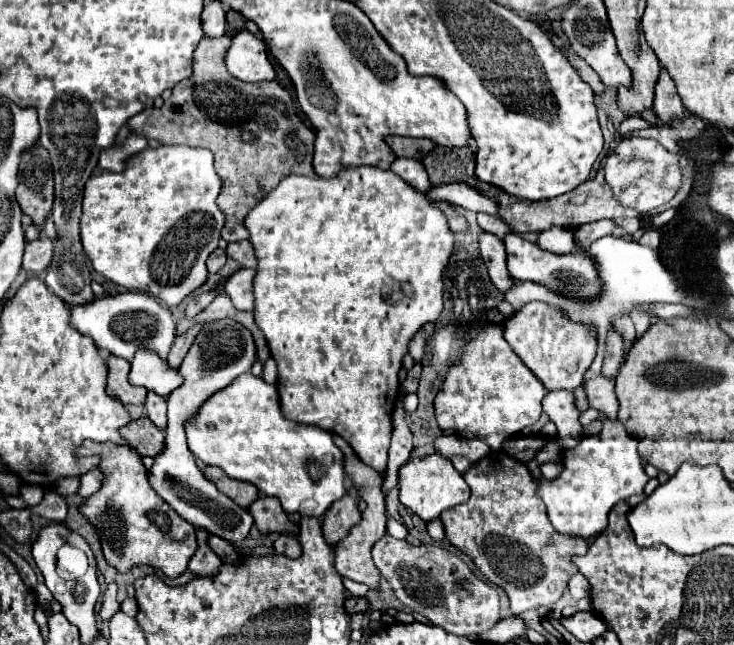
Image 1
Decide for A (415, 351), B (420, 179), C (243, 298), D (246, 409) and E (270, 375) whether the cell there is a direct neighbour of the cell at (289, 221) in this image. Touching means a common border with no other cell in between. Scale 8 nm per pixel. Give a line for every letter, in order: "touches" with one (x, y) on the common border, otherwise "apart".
A: touches (415, 335)
B: touches (407, 182)
C: touches (253, 289)
D: touches (296, 421)
E: touches (277, 368)

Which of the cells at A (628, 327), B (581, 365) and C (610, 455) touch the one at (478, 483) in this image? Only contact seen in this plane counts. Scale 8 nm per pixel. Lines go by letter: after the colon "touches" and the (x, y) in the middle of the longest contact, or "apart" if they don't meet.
A: apart
B: apart
C: touches (550, 521)

